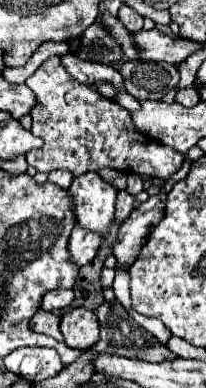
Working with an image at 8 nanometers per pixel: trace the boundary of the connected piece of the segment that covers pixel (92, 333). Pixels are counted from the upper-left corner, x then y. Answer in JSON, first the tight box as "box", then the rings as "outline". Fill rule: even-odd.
{"box":[61,309,99,349],"outline":[[[71,309],[61,319],[65,345],[71,349],[89,349],[99,339],[99,321],[93,311]]]}

